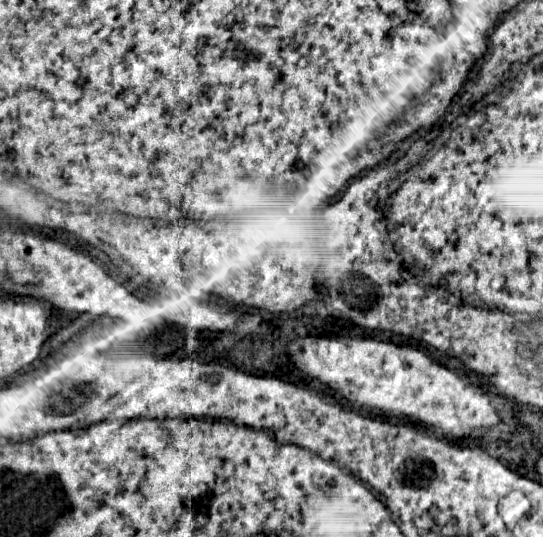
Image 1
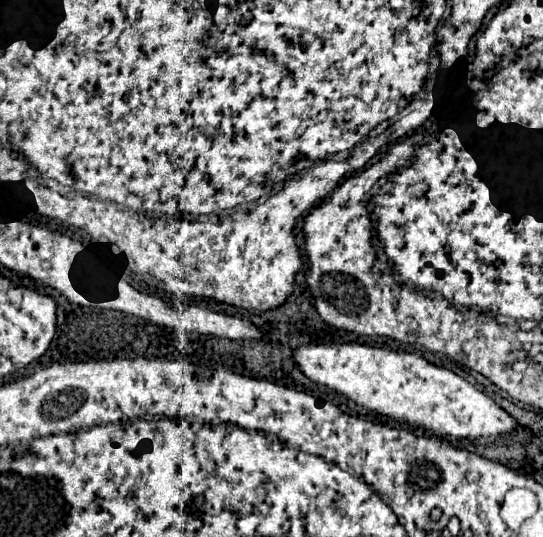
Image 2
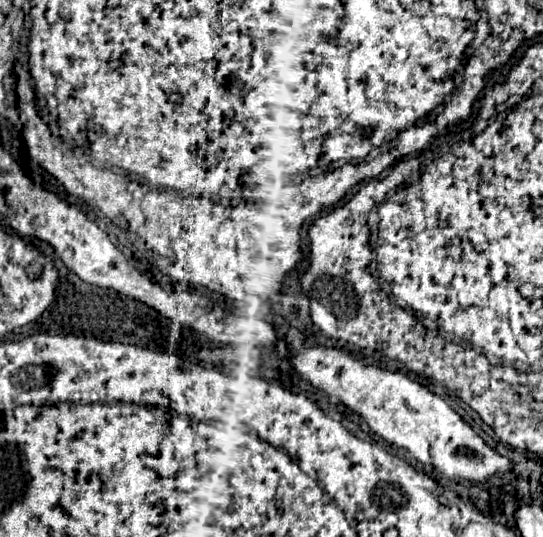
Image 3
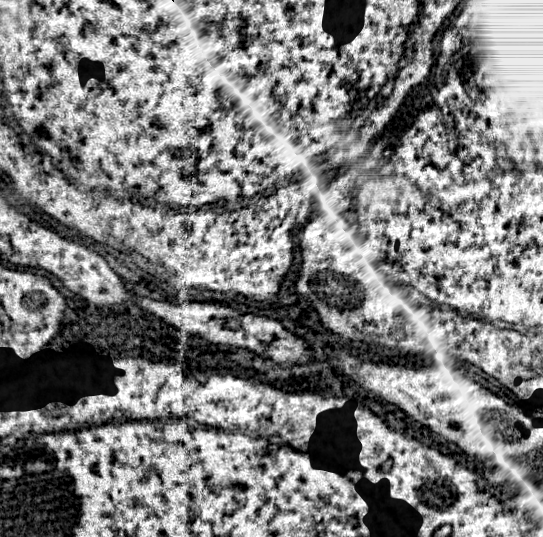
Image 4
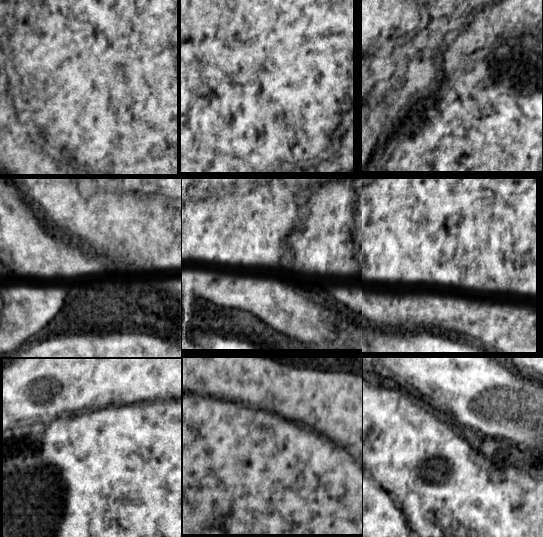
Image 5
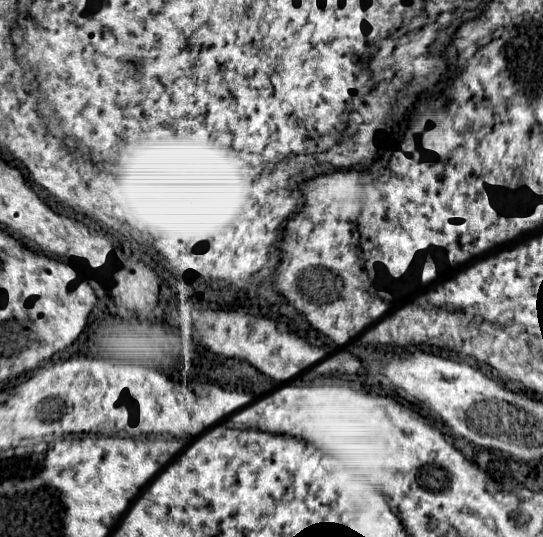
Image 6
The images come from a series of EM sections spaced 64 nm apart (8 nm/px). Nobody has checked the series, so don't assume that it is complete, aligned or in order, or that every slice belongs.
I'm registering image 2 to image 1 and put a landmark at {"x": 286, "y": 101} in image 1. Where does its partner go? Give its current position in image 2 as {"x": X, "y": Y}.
{"x": 292, "y": 98}

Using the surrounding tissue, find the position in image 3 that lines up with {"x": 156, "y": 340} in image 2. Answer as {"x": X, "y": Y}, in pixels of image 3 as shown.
{"x": 148, "y": 330}

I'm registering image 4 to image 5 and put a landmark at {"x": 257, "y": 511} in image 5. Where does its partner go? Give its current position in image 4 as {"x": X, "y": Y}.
{"x": 256, "y": 534}

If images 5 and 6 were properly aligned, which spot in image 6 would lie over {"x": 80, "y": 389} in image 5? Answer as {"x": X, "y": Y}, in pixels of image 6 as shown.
{"x": 89, "y": 412}

